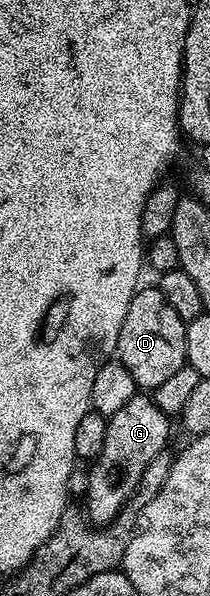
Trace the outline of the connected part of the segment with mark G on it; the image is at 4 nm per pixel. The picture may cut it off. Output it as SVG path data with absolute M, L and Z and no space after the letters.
M138 394L118 410L118 414L107 417L106 443L102 445L102 454L91 465L92 473L88 476L88 512L86 516L93 525L107 526L112 523L112 519L123 510L128 501L136 494L136 487L140 484L142 474L146 466L159 452L165 451L168 440L168 424L170 418L153 402L151 395Z

